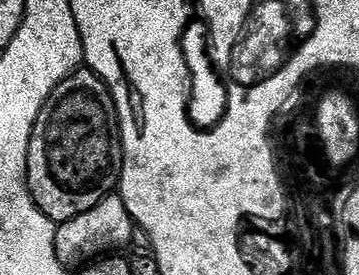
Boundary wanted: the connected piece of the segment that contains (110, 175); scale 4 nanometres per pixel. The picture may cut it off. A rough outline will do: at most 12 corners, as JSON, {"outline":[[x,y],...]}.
{"outline":[[78,68],[31,132],[29,195],[55,224],[121,181],[109,88]]}

